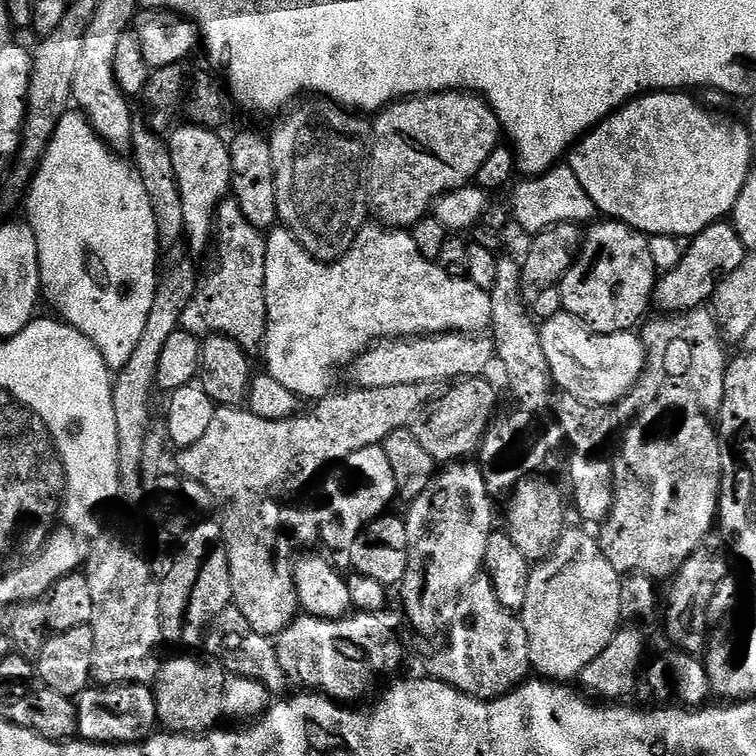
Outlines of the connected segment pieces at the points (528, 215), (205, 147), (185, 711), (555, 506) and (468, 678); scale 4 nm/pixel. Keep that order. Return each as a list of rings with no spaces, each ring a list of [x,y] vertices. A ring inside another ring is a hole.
[[[562,162],[540,176],[525,177],[521,181],[513,187],[510,211],[515,223],[520,224],[528,234],[544,232],[552,225],[588,224],[599,217],[597,204],[583,189],[582,182],[567,163]]]
[[[191,122],[181,123],[167,137],[170,158],[174,158],[174,175],[178,178],[178,194],[182,194],[182,215],[186,218],[186,232],[196,236],[200,244],[209,243],[210,229],[216,223],[216,212],[223,200],[229,199],[232,191],[232,167],[230,166],[229,141],[223,140],[219,131],[212,131]]]
[[[184,655],[188,656],[176,656],[173,660],[165,659],[161,663],[160,674],[154,681],[156,718],[163,727],[165,724],[168,727],[165,729],[172,734],[207,734],[225,719],[224,699],[229,673],[224,671],[217,660],[207,655]]]
[[[530,472],[523,475],[512,489],[508,503],[506,531],[512,537],[517,549],[522,551],[526,560],[537,564],[553,552],[558,538],[566,530],[566,496],[561,488],[544,472]],[[565,500],[565,502],[564,502]],[[566,522],[566,523],[565,523]]]
[[[477,576],[472,585],[460,593],[455,608],[456,621],[448,636],[448,645],[432,656],[431,675],[435,679],[477,700],[505,696],[529,679],[532,663],[526,626],[513,609],[498,602],[498,594],[494,594],[494,586],[487,576]]]

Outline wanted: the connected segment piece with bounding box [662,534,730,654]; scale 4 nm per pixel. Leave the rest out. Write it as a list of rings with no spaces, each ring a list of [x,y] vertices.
[[[710,535],[700,543],[698,550],[694,550],[694,554],[690,554],[690,558],[676,571],[667,585],[668,601],[665,604],[663,601],[662,604],[664,628],[668,631],[669,638],[676,643],[677,649],[696,654],[707,645],[710,639],[710,598],[714,595],[716,584],[730,575],[728,560],[730,561],[730,552],[723,535]]]

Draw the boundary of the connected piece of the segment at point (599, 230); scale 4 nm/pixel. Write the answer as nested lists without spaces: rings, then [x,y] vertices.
[[[611,218],[601,219],[588,229],[582,236],[579,256],[570,266],[566,275],[560,279],[558,285],[562,294],[564,311],[572,316],[577,316],[582,323],[587,324],[593,332],[598,334],[631,332],[637,327],[636,323],[639,325],[645,319],[644,311],[647,310],[648,304],[650,308],[653,303],[658,279],[654,258],[650,258],[648,236],[638,231],[637,228],[632,228],[629,224],[623,224],[621,220]]]

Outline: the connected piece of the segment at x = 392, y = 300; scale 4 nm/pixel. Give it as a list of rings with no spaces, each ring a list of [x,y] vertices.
[[[277,226],[267,233],[266,239],[266,314],[268,315],[268,325],[264,335],[262,353],[264,360],[268,363],[267,375],[274,378],[274,382],[282,382],[286,390],[293,392],[308,402],[323,400],[337,387],[336,375],[340,372],[340,367],[347,365],[356,359],[369,346],[377,343],[381,338],[407,338],[421,334],[439,334],[441,332],[467,332],[469,334],[480,334],[491,325],[492,322],[492,297],[489,293],[479,289],[469,278],[462,276],[451,276],[446,274],[446,270],[440,268],[437,261],[427,260],[422,256],[418,245],[414,242],[411,231],[393,230],[387,226],[366,226],[358,234],[354,246],[341,260],[335,262],[325,262],[315,260],[313,256],[299,244],[292,233],[283,226]]]

